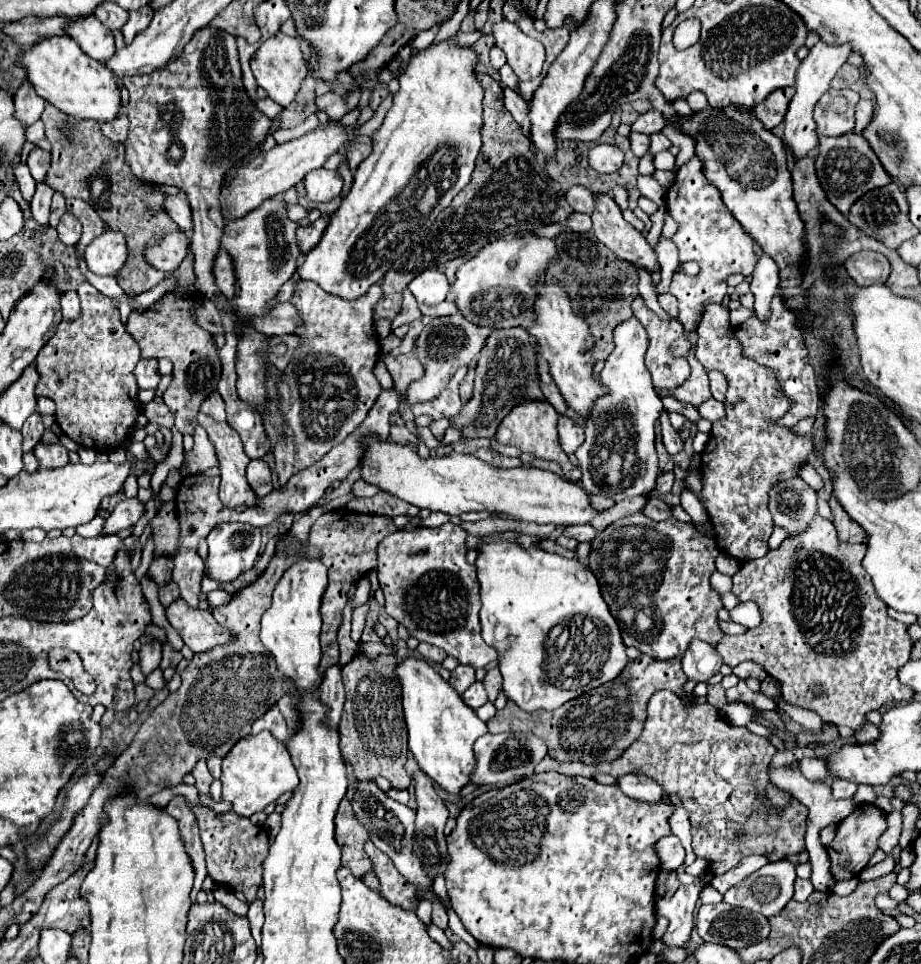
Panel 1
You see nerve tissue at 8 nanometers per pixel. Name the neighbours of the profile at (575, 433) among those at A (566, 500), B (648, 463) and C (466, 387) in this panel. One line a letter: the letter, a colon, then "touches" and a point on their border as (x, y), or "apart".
A: apart
B: touches (584, 438)
C: apart

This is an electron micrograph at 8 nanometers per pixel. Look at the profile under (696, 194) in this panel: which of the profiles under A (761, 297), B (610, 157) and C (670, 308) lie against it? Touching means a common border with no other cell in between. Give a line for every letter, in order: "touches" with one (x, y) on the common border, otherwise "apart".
A: touches (754, 267)
B: apart
C: touches (677, 303)

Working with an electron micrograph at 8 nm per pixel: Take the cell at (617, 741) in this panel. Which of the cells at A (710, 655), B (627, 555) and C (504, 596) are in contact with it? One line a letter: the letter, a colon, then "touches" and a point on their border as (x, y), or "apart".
A: touches (682, 669)
B: touches (660, 659)
C: touches (567, 700)

